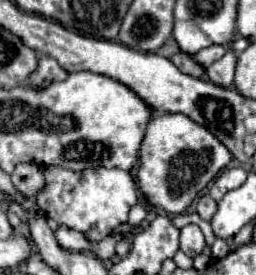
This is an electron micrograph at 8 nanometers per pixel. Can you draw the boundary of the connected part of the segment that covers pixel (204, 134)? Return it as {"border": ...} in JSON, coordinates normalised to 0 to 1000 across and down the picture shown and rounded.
{"border":[[[609,415],[578,451],[570,502],[547,538],[539,669],[547,698],[609,756],[641,756],[656,778],[711,778],[773,698],[898,596],[898,545],[820,487],[797,458],[773,458],[719,415]]]}

